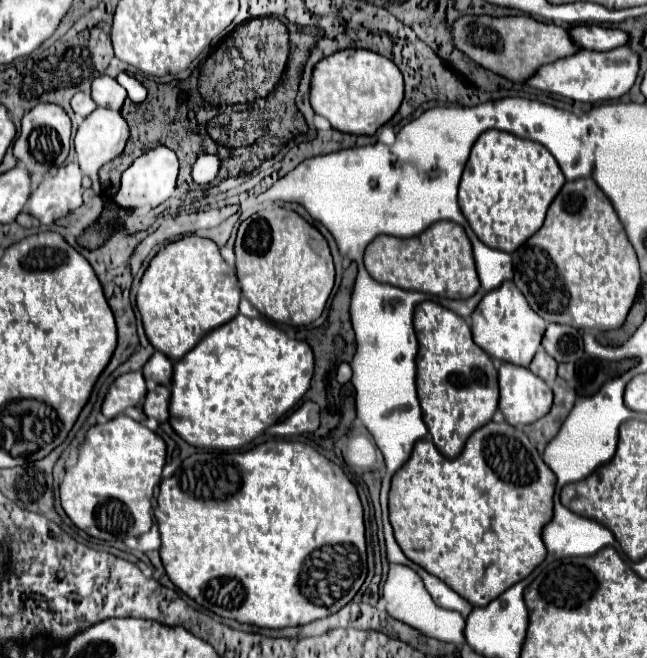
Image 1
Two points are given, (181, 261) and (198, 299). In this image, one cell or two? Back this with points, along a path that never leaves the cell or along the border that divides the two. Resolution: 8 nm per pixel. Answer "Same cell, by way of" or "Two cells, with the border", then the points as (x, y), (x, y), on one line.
Same cell, by way of (198, 271), (207, 293)

